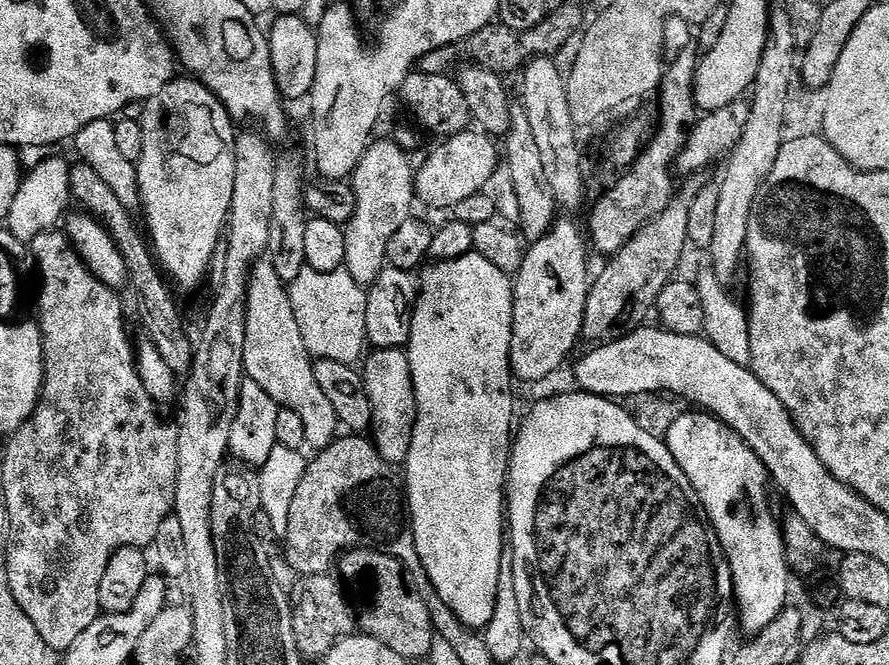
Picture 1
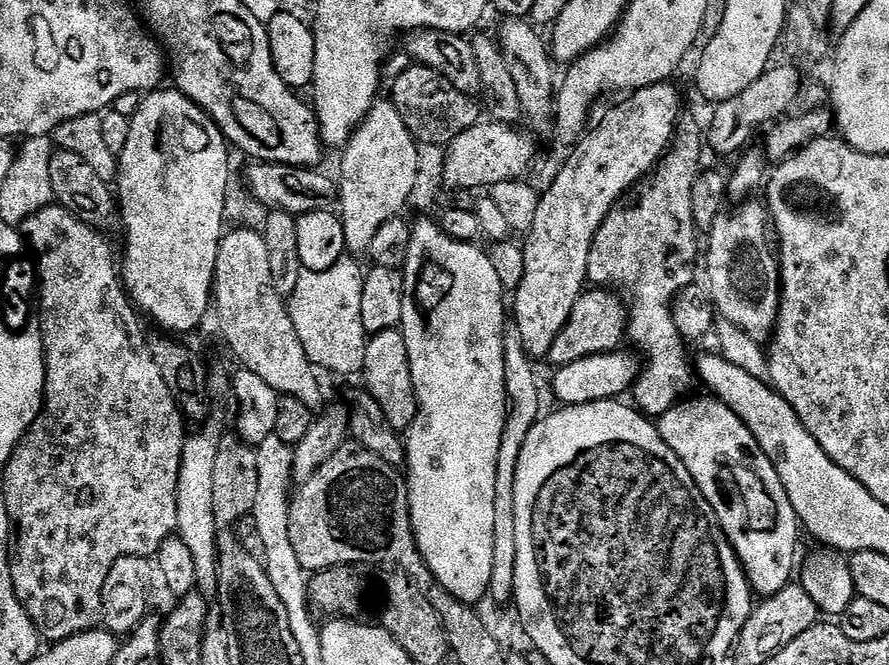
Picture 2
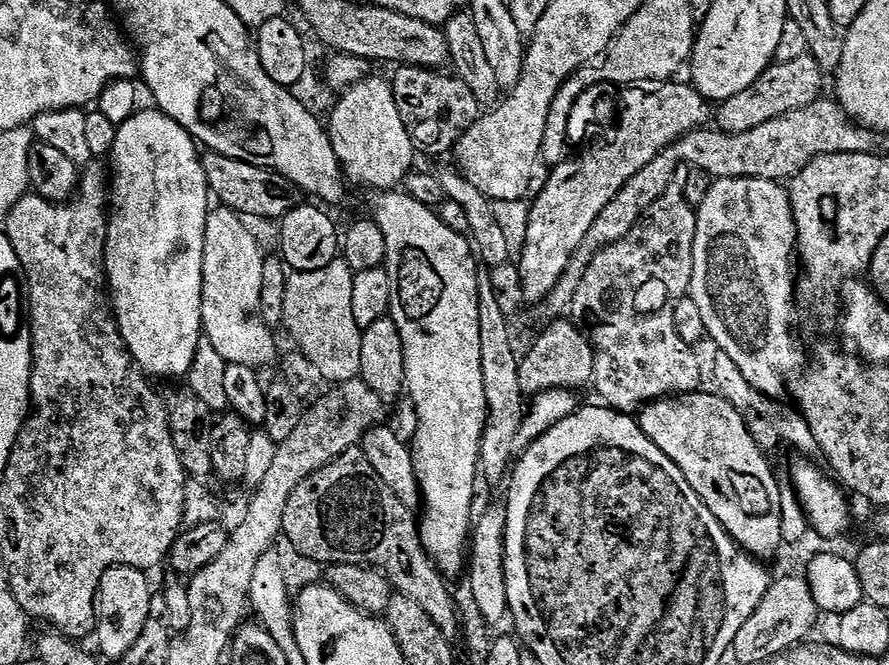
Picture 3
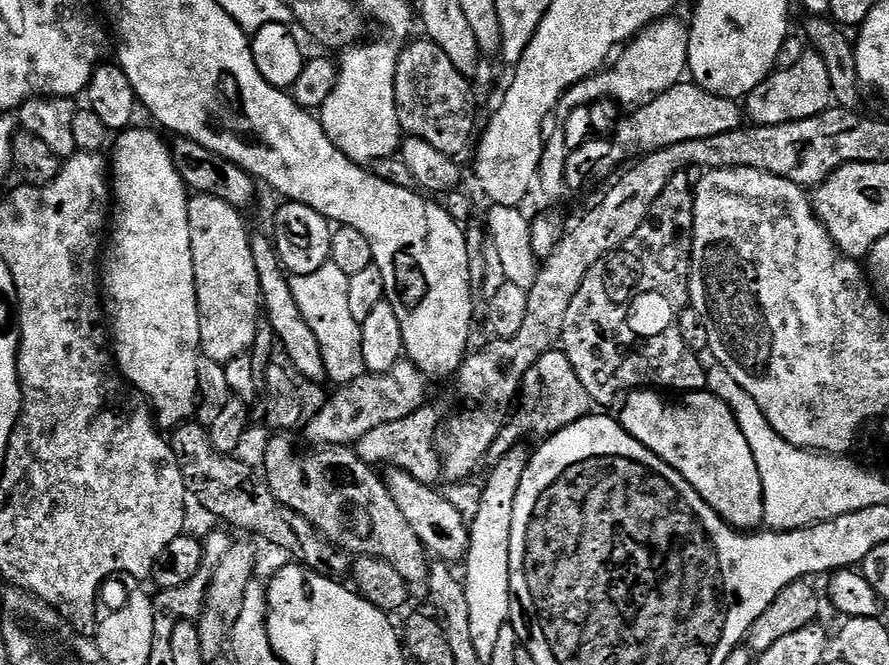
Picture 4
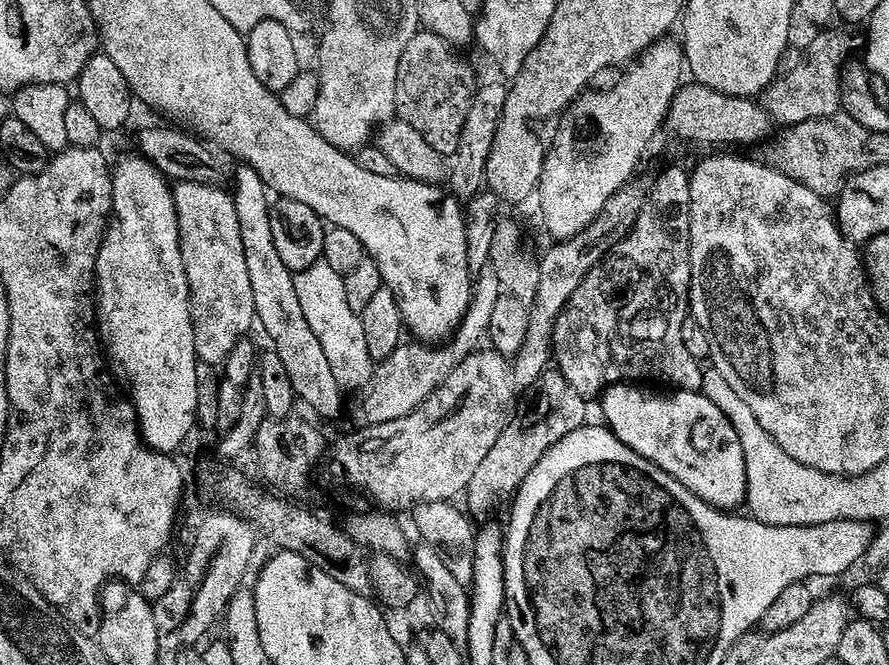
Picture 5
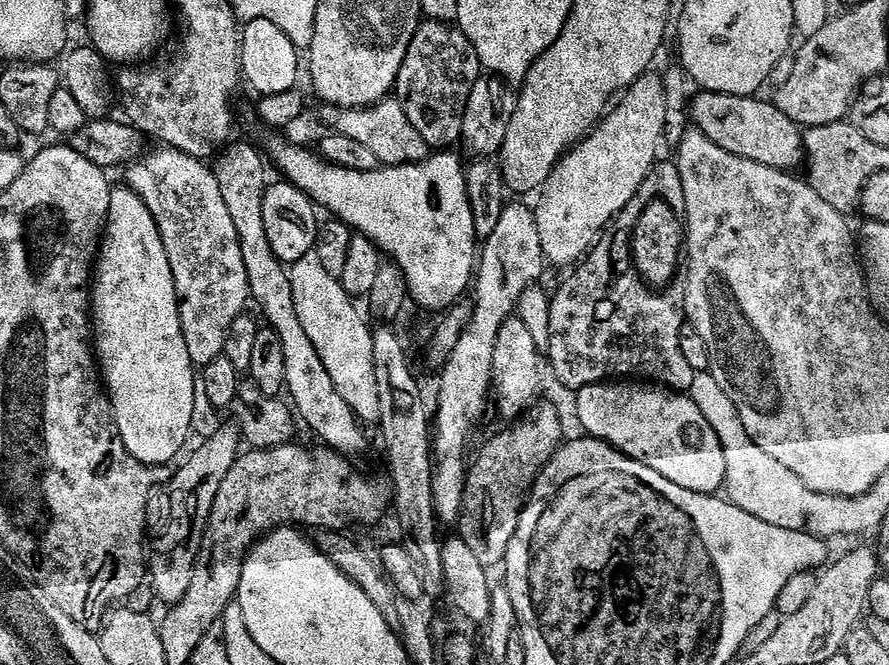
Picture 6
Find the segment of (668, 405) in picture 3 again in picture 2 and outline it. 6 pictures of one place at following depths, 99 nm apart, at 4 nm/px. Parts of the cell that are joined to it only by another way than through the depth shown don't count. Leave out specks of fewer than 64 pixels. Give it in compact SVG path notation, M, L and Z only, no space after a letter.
M692 399L675 404L666 410L666 414L659 416L660 437L664 440L664 445L679 458L703 503L710 509L722 536L724 531L729 546L736 551L736 556L740 559L737 560L739 567L743 568L744 575L748 577L748 587L760 598L778 594L778 590L782 590L793 579L792 559L796 556L796 539L802 536L802 525L796 518L794 506L790 506L790 498L786 498L786 490L770 458L762 454L758 442L738 416L721 400Z

